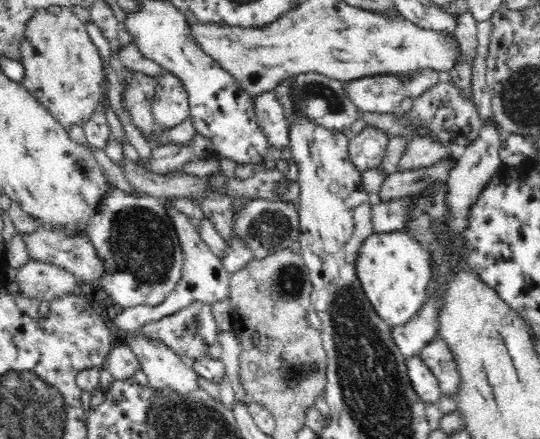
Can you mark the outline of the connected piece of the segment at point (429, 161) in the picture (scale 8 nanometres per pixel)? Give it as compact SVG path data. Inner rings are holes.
M413 135L409 145L399 160L399 171L413 171L435 165L441 158L458 154L459 150L449 145L442 145L426 136Z

